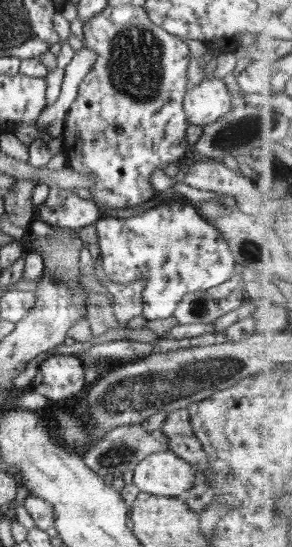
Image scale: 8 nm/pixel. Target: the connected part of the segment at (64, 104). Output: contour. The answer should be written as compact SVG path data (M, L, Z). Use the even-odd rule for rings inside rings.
M87 46L75 51L71 62L65 68L59 98L51 106L47 105L36 120L39 132L45 134L47 126L51 126L55 120L65 118L67 110L71 108L72 102L76 99L83 77L89 73L91 65L95 63L95 57L97 57L97 52Z

